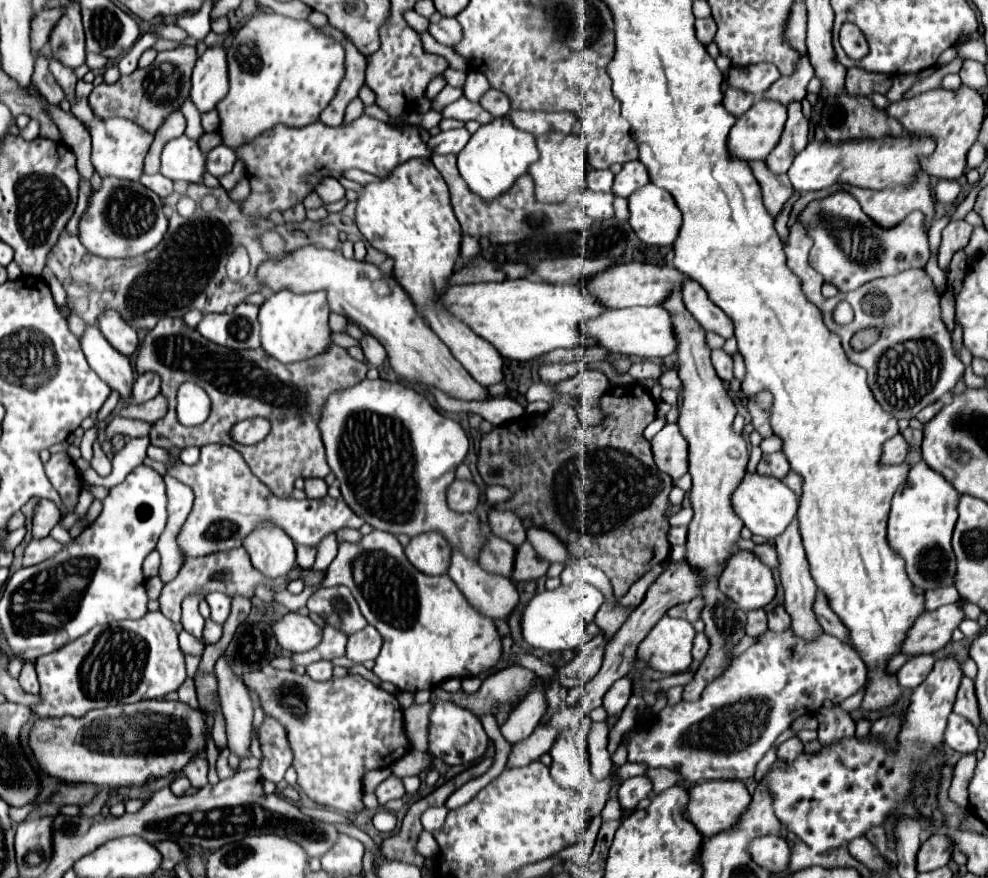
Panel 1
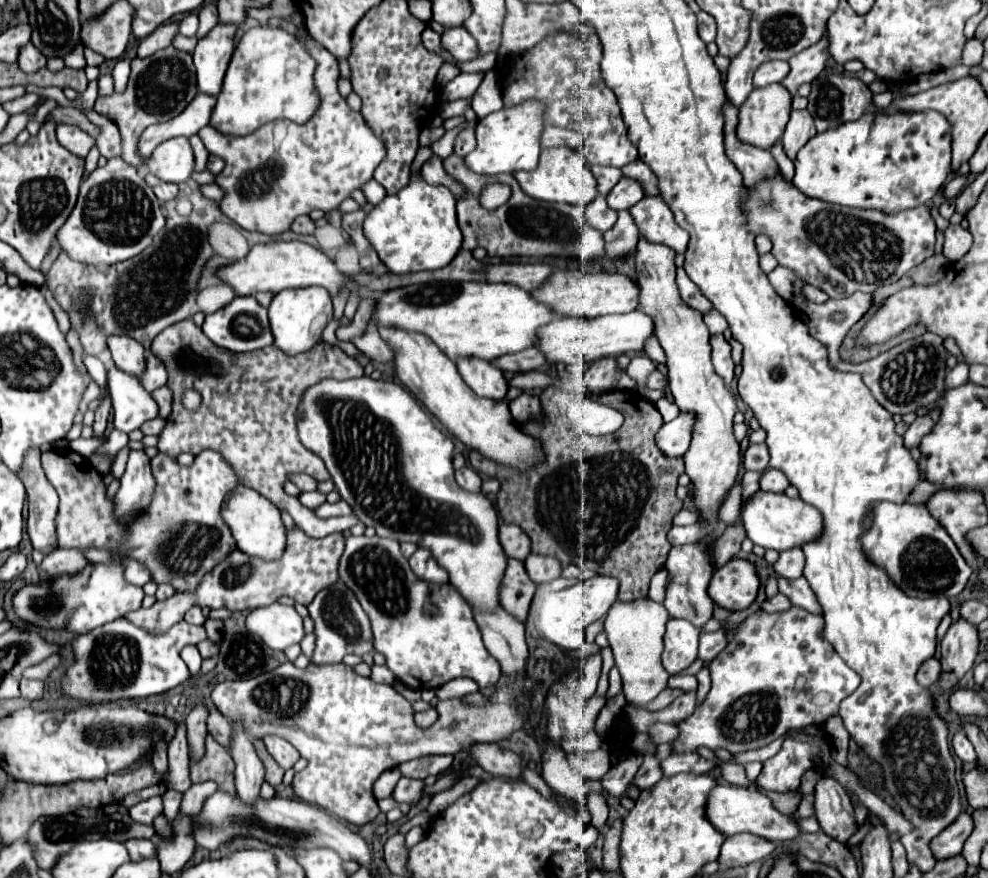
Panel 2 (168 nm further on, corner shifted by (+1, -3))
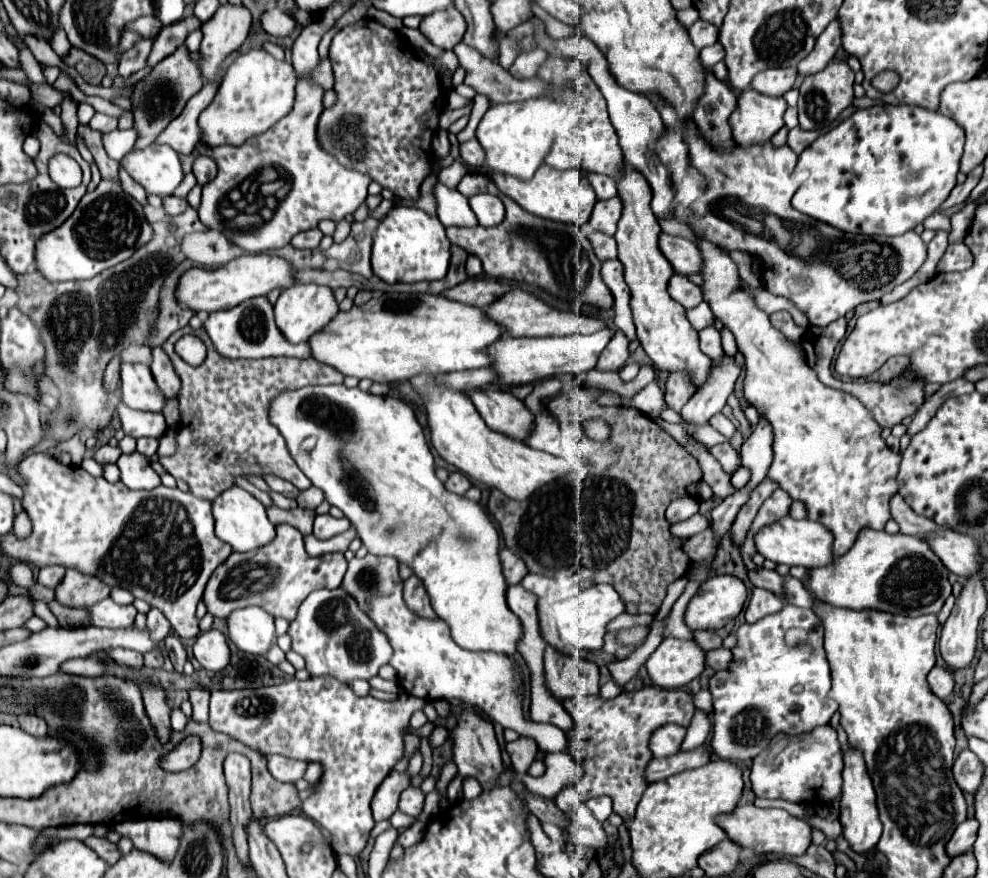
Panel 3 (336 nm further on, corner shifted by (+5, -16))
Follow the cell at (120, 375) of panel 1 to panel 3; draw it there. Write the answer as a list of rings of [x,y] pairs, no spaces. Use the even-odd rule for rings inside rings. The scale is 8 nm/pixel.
[[[118,404],[116,412],[120,416],[122,430],[126,436],[160,438],[166,432],[166,420],[160,412],[142,412],[142,410],[128,408],[126,404]]]

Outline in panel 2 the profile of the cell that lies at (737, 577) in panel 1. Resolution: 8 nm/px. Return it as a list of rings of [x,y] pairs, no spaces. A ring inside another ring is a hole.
[[[730,559],[718,571],[714,571],[708,595],[722,609],[740,611],[748,609],[756,599],[760,589],[760,579],[754,565],[746,559]]]

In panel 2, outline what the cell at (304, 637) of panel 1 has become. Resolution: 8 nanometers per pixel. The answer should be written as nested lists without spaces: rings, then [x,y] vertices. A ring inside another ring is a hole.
[[[278,601],[266,607],[252,609],[246,617],[246,629],[258,635],[268,647],[278,651],[300,643],[304,637],[302,617],[294,607],[286,607]]]

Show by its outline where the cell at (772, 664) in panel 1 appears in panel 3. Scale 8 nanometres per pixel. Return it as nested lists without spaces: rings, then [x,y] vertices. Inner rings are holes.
[[[786,604],[778,614],[766,616],[756,624],[742,624],[736,630],[736,636],[738,642],[732,648],[730,666],[710,678],[710,694],[714,702],[710,748],[718,758],[728,762],[754,760],[758,752],[764,752],[768,748],[770,740],[778,732],[812,732],[812,728],[826,726],[830,722],[830,718],[838,710],[838,704],[834,700],[828,700],[832,682],[830,666],[822,646],[824,628],[812,610]]]

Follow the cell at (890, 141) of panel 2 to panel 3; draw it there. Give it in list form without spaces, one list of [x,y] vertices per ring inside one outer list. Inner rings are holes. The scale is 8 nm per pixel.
[[[890,104],[858,110],[798,156],[794,172],[804,172],[804,182],[792,206],[844,232],[902,236],[948,198],[956,186],[962,148],[962,128],[940,112]]]

